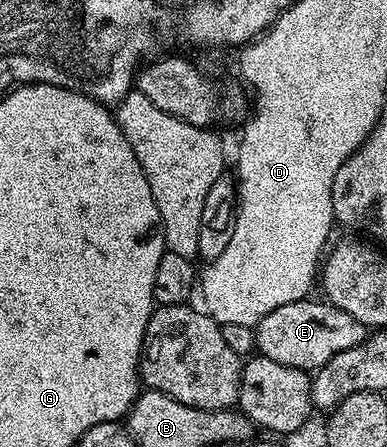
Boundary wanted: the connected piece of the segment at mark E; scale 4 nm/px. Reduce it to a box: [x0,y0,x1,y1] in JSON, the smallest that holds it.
[253,300,369,371]

